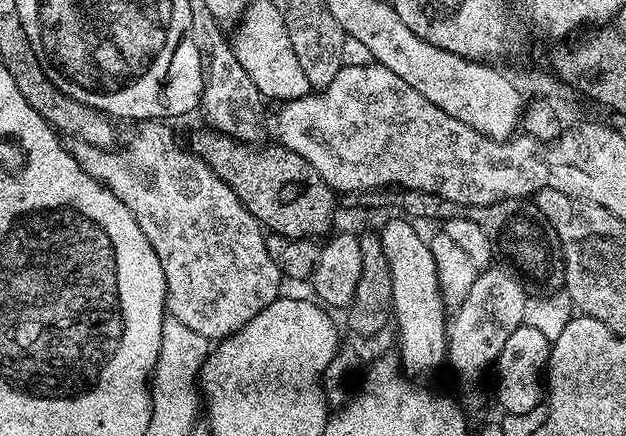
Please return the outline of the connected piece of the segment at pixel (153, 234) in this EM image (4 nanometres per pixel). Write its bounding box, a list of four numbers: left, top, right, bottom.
[74,119,284,341]

